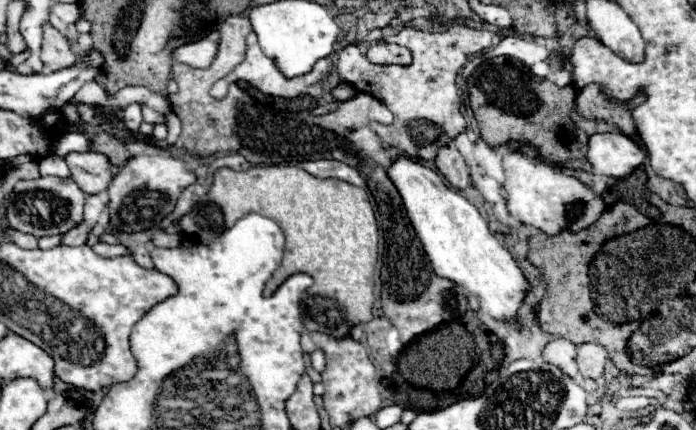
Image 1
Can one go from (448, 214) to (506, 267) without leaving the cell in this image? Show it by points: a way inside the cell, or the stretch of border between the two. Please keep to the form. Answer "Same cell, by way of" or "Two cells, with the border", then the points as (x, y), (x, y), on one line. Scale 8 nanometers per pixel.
Same cell, by way of (452, 213)

